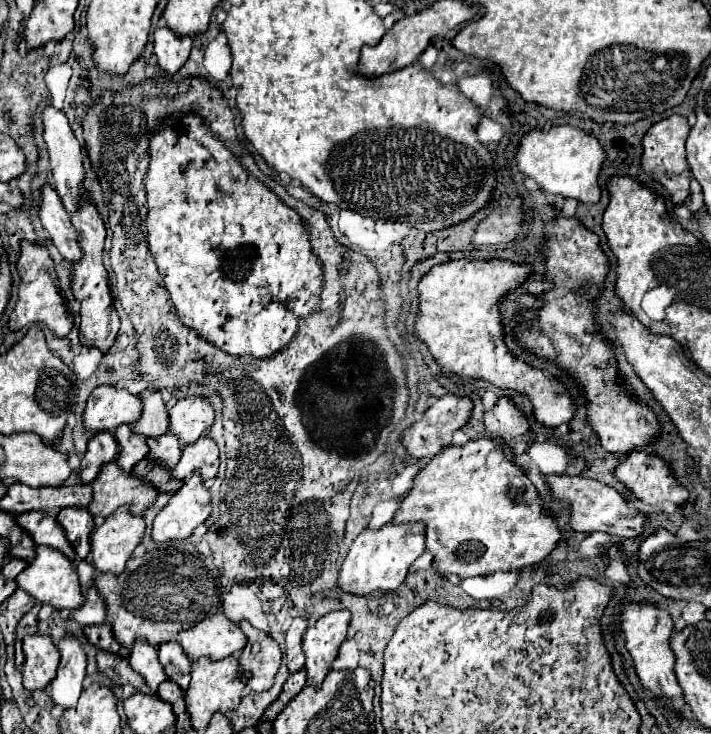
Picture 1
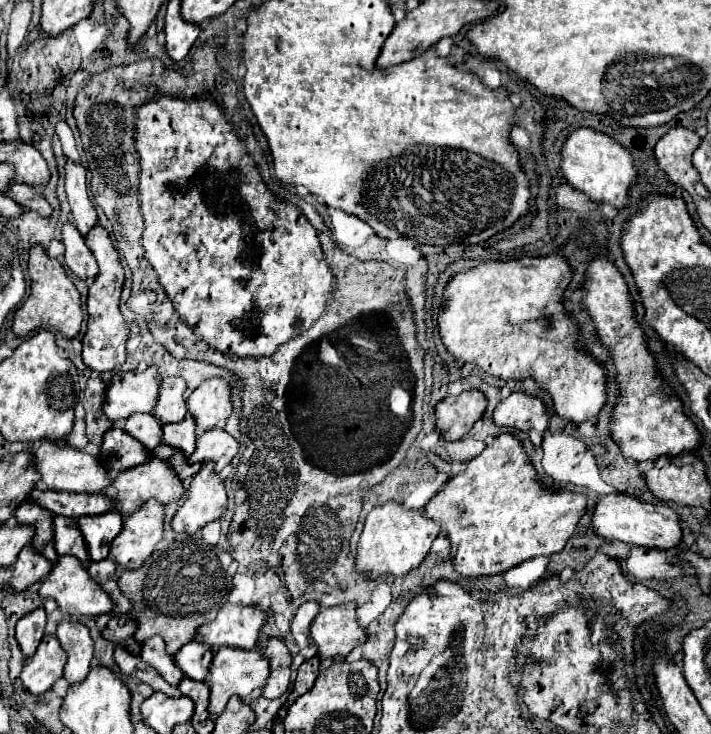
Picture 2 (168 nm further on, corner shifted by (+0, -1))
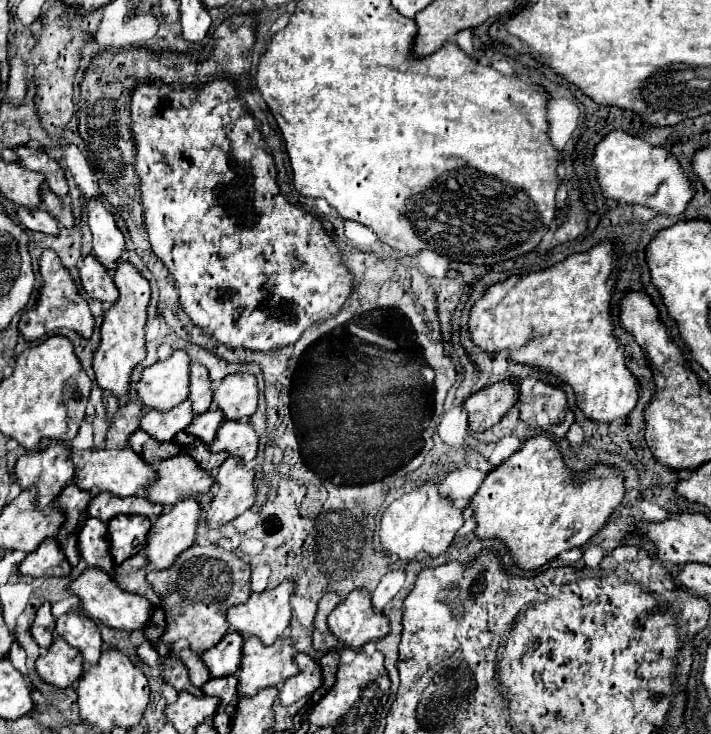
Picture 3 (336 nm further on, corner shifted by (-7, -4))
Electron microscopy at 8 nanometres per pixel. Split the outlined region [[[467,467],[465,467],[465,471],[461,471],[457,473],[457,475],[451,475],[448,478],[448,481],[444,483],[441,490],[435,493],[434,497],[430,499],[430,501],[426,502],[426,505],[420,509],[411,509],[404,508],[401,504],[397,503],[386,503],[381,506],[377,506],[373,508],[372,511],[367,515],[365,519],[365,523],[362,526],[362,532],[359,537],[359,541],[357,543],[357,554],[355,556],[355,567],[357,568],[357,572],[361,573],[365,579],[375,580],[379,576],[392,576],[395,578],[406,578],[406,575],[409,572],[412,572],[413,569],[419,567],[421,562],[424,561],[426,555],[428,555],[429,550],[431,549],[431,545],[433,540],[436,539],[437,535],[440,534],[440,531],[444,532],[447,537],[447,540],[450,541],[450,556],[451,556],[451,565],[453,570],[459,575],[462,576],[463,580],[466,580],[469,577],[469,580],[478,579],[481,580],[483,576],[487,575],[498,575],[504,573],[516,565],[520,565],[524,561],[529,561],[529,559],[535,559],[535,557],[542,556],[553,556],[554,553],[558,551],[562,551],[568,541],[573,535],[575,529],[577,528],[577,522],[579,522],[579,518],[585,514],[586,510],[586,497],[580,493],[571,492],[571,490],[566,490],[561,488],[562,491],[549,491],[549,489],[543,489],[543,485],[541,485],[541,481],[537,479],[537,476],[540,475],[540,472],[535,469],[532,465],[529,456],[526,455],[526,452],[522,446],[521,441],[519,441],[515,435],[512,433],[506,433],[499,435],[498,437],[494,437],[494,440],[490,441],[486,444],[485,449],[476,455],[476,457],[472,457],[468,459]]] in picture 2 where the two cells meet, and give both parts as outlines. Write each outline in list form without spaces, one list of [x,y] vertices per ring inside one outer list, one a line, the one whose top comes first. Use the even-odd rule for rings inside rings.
[[[513,433],[494,437],[479,455],[468,460],[465,471],[449,476],[441,490],[422,508],[423,514],[436,521],[450,541],[451,565],[463,580],[498,575],[529,559],[553,556],[564,549],[579,518],[585,514],[587,501],[584,495],[564,488],[562,491],[543,489],[537,479],[540,472],[532,465],[521,441]]]
[[[386,503],[373,508],[367,515],[357,543],[355,567],[365,579],[379,576],[406,578],[409,572],[424,561],[433,540],[440,534],[440,526],[428,519],[420,509],[404,508],[401,504]]]

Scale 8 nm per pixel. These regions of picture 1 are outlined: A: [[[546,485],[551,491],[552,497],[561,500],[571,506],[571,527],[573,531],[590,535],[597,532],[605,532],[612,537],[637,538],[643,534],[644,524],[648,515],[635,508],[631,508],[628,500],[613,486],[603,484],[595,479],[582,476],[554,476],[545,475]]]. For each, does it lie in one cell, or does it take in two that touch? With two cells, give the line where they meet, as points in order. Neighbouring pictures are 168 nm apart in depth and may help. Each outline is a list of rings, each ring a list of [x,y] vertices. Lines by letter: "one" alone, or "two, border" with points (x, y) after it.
A: one

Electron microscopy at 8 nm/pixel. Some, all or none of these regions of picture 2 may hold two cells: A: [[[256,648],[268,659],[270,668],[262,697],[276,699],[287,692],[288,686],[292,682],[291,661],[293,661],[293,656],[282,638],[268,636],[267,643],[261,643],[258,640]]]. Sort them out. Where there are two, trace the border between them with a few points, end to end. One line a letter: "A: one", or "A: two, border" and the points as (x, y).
A: one

